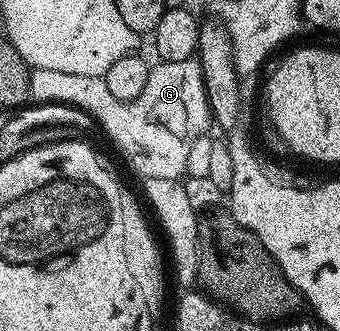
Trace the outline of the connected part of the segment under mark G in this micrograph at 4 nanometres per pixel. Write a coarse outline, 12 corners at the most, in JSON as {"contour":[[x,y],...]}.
{"contour":[[161,61],[134,103],[37,69],[38,102],[98,122],[141,179],[185,175],[210,122],[202,67]]}

